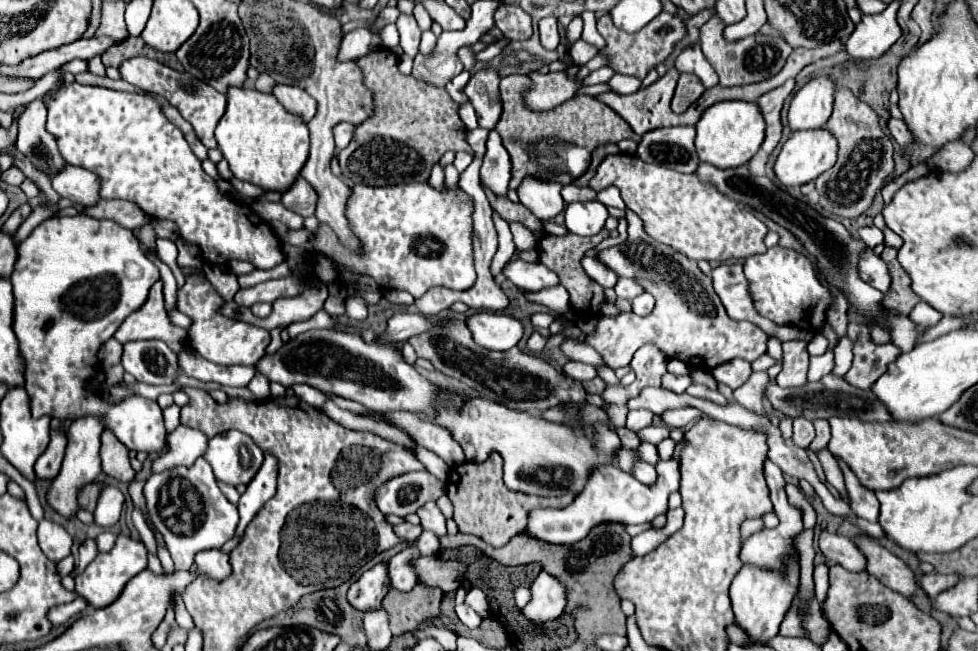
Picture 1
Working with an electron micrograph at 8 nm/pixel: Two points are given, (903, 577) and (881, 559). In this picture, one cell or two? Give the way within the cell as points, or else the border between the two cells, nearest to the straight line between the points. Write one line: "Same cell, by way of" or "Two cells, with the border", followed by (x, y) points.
Same cell, by way of (890, 571)

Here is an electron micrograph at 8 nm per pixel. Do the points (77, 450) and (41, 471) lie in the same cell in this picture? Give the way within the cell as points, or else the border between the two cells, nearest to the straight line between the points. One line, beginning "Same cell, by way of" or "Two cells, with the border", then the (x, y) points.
Two cells, with the border (53, 479), (60, 473), (62, 462), (64, 461), (64, 456), (66, 453), (68, 443), (67, 431)

